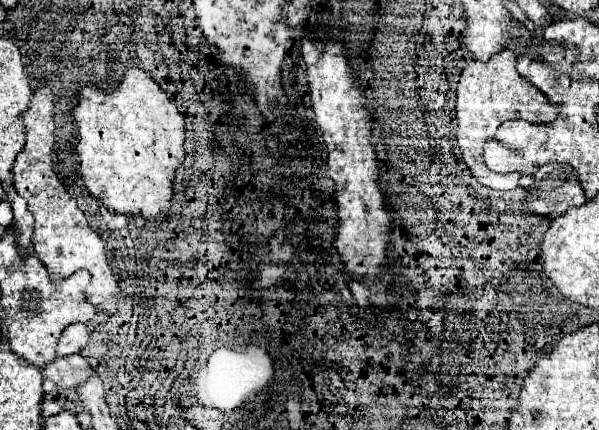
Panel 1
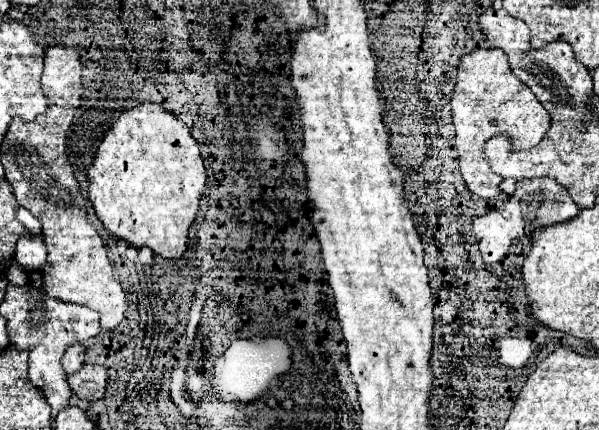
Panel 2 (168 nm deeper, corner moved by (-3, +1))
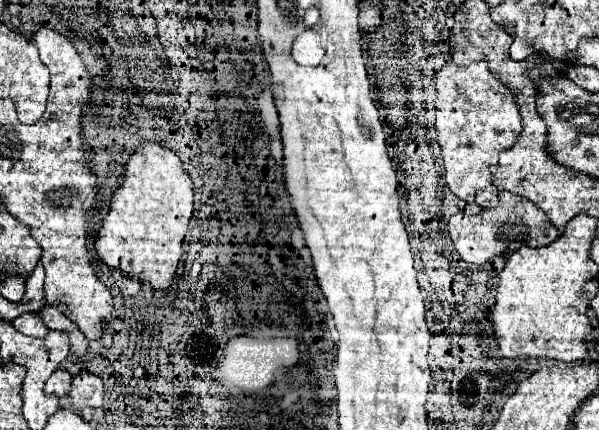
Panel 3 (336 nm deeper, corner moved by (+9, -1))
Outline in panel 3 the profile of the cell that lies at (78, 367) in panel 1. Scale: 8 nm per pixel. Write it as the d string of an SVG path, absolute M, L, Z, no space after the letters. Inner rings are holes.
M78 374L72 380L72 390L70 390L70 402L74 408L82 410L86 406L102 406L102 396L104 396L104 386L102 380L94 374Z

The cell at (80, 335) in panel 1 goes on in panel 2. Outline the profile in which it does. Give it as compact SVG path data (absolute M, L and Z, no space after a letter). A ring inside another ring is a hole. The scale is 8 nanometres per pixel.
M74 344L72 348L68 348L68 352L62 358L62 364L64 364L64 372L68 376L76 374L84 364L84 346L82 344Z

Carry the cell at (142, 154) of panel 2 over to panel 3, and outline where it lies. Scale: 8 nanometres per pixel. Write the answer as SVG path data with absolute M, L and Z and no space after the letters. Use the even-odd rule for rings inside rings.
M140 142L124 164L122 184L112 192L108 214L96 236L96 252L110 266L126 274L136 274L140 280L152 284L152 288L168 290L182 256L182 240L192 216L192 178L186 174L184 164L176 150L156 142Z

